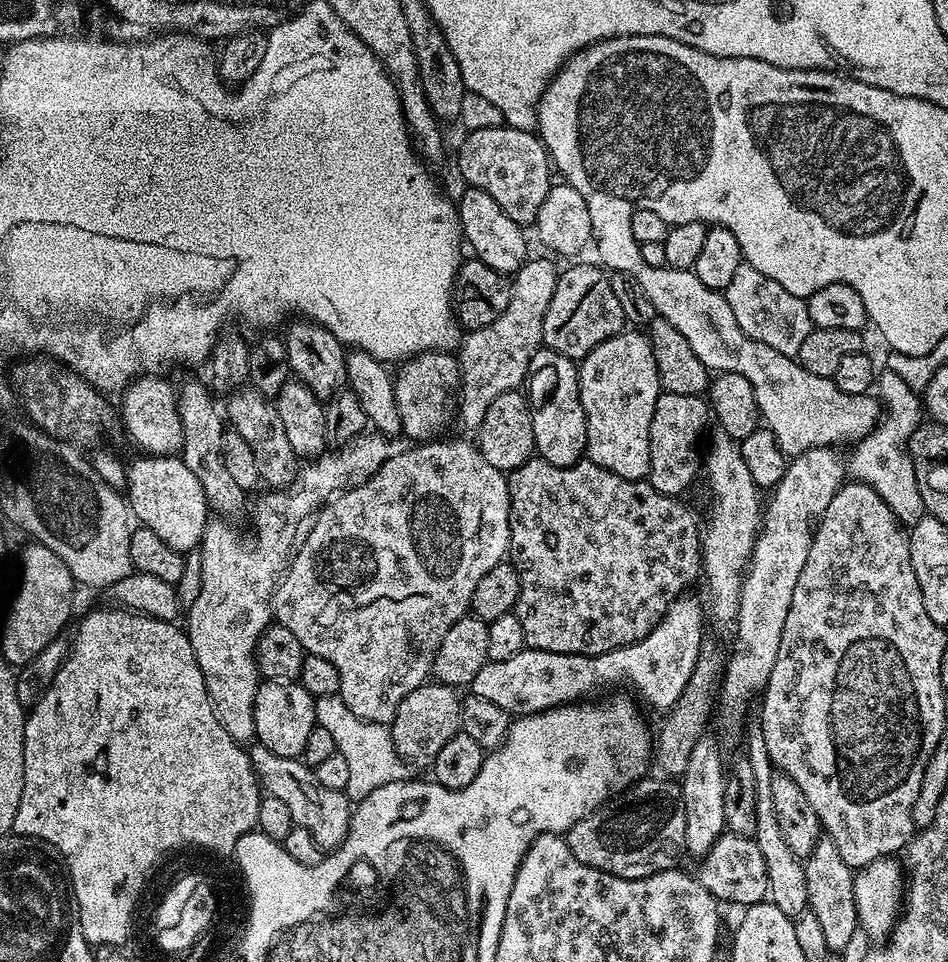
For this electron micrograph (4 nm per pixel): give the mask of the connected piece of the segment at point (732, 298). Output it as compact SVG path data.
M743 262L738 266L738 274L734 274L734 282L724 289L723 295L744 335L764 342L786 356L799 355L803 340L813 329L808 305L801 297L790 294L790 290L782 290L774 278L766 278L766 274Z

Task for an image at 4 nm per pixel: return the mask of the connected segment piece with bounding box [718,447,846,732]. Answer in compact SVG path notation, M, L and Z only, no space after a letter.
M835 447L806 450L802 454L791 457L787 470L771 489L772 501L767 502L762 516L762 527L756 536L756 545L752 548L752 559L748 561L748 571L744 574L742 590L738 598L738 614L734 621L736 638L732 642L732 654L722 668L722 679L718 684L718 714L720 724L728 732L736 732L745 727L749 719L748 707L752 704L752 695L763 693L770 678L770 670L774 670L774 658L778 658L778 645L782 643L782 626L786 626L786 613L790 610L790 602L794 599L794 586L798 586L798 578L802 574L802 566L806 566L806 554L810 554L812 534L816 531L822 514L826 514L826 506L830 506L830 498L838 494L841 484L845 483L844 460Z

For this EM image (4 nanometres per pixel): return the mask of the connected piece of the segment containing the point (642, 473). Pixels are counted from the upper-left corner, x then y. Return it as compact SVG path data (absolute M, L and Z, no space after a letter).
M640 330L620 332L594 346L578 367L588 431L587 459L622 478L645 479L650 470L650 418L654 418L654 402L662 391L647 335Z

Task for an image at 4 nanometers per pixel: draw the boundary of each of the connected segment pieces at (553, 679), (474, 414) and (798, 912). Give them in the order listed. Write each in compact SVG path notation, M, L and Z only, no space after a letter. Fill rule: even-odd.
M685 594L679 596L669 606L662 622L658 622L658 626L654 626L654 630L650 630L650 634L646 634L646 638L628 644L625 648L615 648L600 656L579 656L578 654L554 654L550 650L538 650L525 646L521 652L514 654L514 658L506 658L506 662L489 660L484 664L482 670L478 670L478 674L474 674L470 692L473 696L494 702L494 706L502 706L502 710L506 710L509 717L519 718L533 716L551 708L560 708L563 704L575 704L581 698L591 697L588 695L598 691L599 688L624 683L629 684L637 692L635 695L641 701L644 699L650 707L670 710L686 690L686 684L690 682L690 674L694 674L694 666L698 662L700 648L706 643L704 616L706 620L705 605L703 608L692 597L692 594Z
M528 258L511 277L510 306L506 306L490 326L473 328L463 337L458 349L458 420L469 430L480 427L482 418L486 418L486 410L490 410L490 402L494 402L498 394L517 391L527 381L530 362L542 346L542 322L546 318L550 298L554 298L559 277L558 268L550 261Z
M759 719L747 721L748 752L746 758L750 762L750 771L754 774L754 806L756 807L756 834L755 841L758 850L762 850L762 858L766 858L766 876L768 878L768 900L782 914L790 917L801 916L808 911L808 895L806 894L806 870L804 860L796 856L790 846L782 839L782 830L778 830L778 818L774 815L774 801L770 782L774 775L772 759L766 750L766 738L762 738L762 726Z

